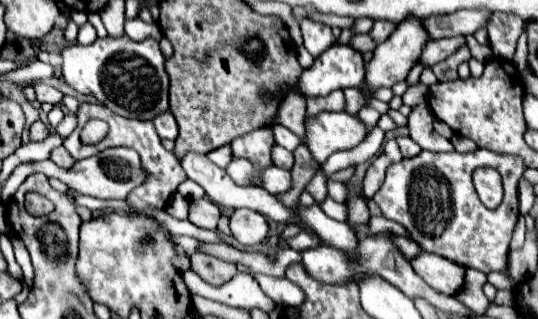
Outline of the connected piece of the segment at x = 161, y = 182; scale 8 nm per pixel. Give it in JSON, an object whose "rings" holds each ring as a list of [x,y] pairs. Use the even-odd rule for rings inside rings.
{"rings":[[[80,104],[76,116],[78,116],[78,126],[76,126],[76,130],[64,140],[64,148],[70,152],[70,156],[72,156],[74,160],[84,160],[84,158],[96,156],[98,152],[102,152],[102,150],[106,150],[106,148],[112,148],[112,146],[128,146],[128,148],[136,150],[136,152],[140,154],[142,168],[144,168],[144,172],[146,172],[148,176],[146,176],[146,180],[144,180],[138,188],[132,190],[132,194],[128,194],[128,202],[130,202],[136,210],[164,208],[166,202],[168,202],[168,198],[170,198],[170,196],[174,194],[174,190],[178,188],[178,184],[182,184],[182,182],[186,180],[186,174],[184,174],[184,170],[182,170],[182,166],[180,166],[180,160],[178,160],[172,152],[168,152],[168,150],[162,146],[162,142],[160,142],[156,130],[154,130],[154,124],[148,122],[148,120],[144,122],[144,120],[130,120],[130,118],[114,116],[114,112],[108,110],[108,108],[104,108],[102,104]],[[88,118],[90,118],[90,120],[92,120],[92,118],[100,118],[100,120],[108,122],[108,126],[110,126],[110,132],[108,132],[106,140],[102,140],[102,142],[96,144],[96,146],[84,146],[84,144],[80,142],[80,130],[82,130],[82,126],[88,122]]]}

